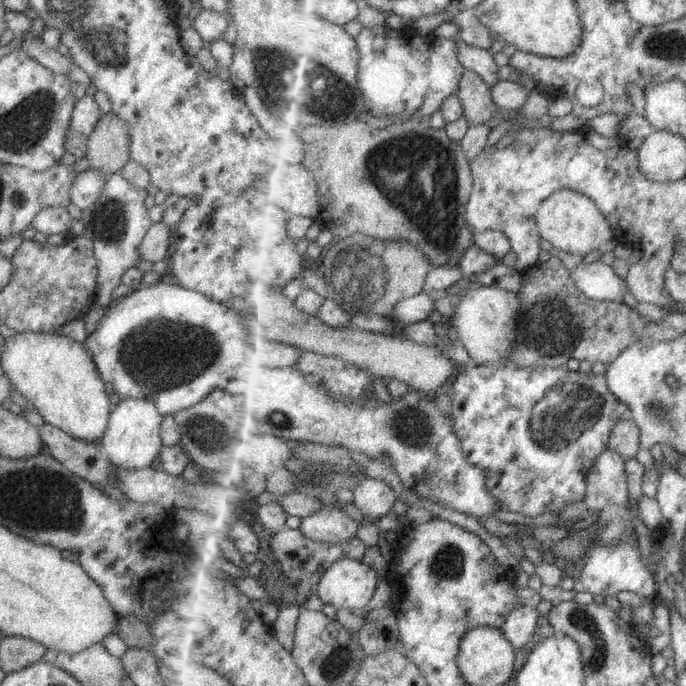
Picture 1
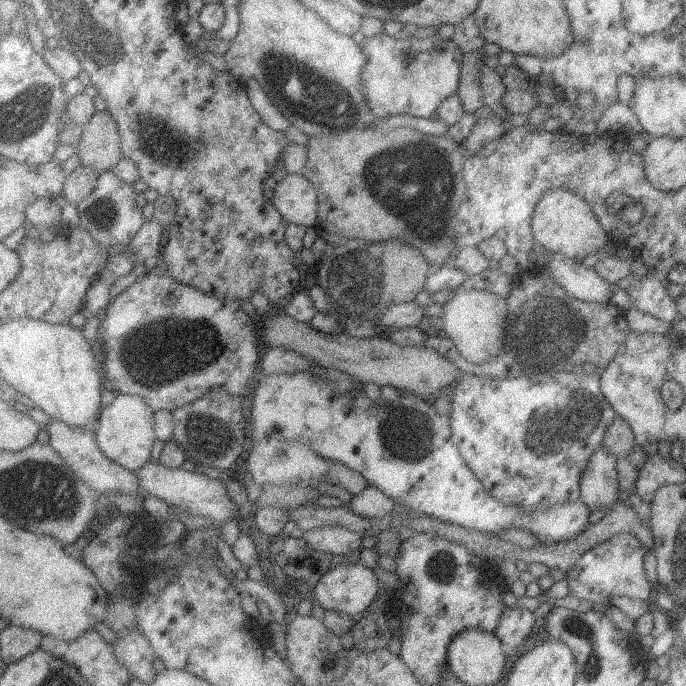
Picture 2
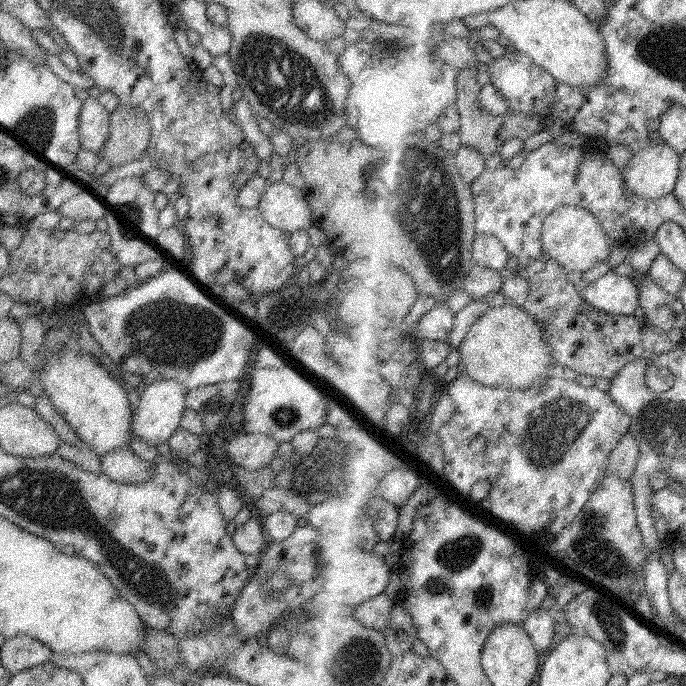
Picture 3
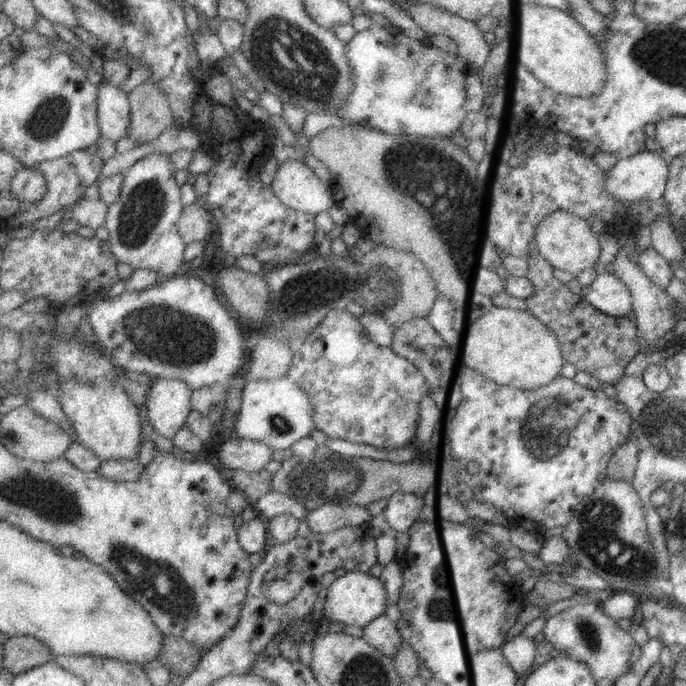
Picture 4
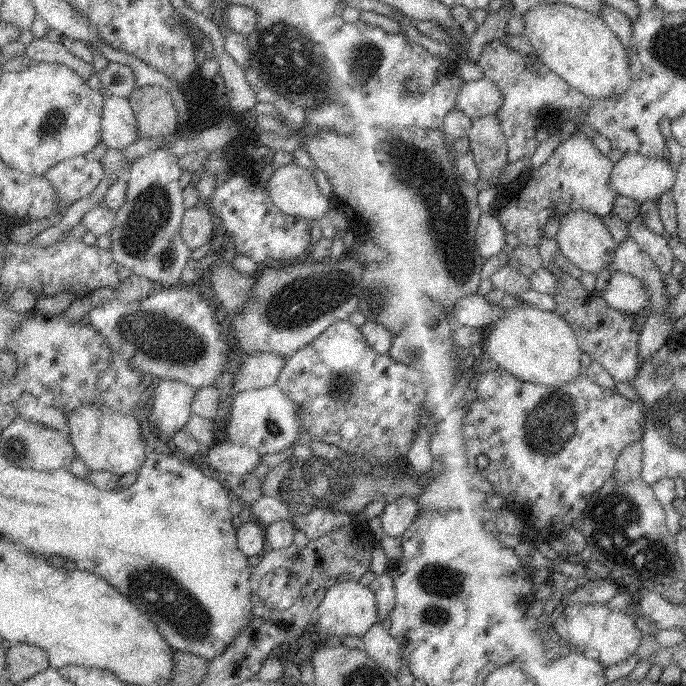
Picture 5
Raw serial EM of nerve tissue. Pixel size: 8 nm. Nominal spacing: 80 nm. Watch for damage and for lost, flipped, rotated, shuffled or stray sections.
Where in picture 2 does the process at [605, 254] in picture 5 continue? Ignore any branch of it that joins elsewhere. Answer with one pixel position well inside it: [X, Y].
[562, 222]

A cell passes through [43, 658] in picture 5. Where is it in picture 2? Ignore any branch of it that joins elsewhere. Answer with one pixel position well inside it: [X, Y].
[17, 642]

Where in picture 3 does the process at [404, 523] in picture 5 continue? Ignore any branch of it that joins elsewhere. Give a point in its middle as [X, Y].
[400, 486]

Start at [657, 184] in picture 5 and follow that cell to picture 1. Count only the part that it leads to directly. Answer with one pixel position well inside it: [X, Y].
[662, 157]

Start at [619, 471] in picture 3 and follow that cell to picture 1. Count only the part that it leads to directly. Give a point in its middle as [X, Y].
[624, 438]

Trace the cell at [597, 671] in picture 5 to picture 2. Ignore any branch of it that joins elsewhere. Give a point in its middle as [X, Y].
[542, 681]

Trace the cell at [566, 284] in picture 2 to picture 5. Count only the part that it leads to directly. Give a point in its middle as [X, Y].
[625, 293]

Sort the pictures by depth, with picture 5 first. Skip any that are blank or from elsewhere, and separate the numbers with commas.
5, 4, 3, 1, 2

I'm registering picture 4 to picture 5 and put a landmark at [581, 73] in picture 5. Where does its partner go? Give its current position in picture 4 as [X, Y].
[568, 80]

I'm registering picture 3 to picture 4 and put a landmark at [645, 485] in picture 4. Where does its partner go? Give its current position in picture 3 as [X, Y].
[646, 489]

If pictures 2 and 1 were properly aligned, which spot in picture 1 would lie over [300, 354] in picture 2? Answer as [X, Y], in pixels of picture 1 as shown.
[301, 347]

